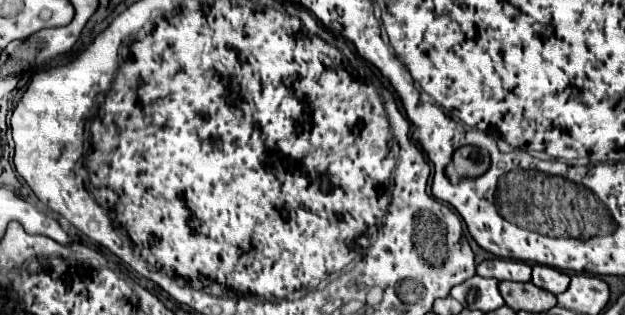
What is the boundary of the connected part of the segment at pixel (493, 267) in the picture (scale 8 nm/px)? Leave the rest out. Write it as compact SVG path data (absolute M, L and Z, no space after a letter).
M493 258L485 260L477 266L477 274L485 278L497 278L501 280L513 280L513 282L527 282L531 280L531 266L525 262L515 262L515 260L503 260L503 258Z

